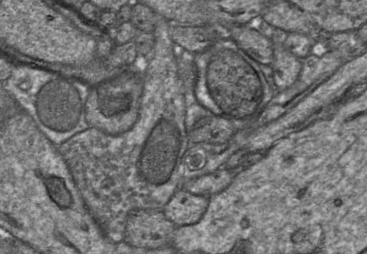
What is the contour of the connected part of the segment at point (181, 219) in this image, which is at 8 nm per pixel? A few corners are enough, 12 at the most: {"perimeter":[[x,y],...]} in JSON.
{"perimeter":[[178,189],[163,208],[176,227],[197,223],[209,199]]}

